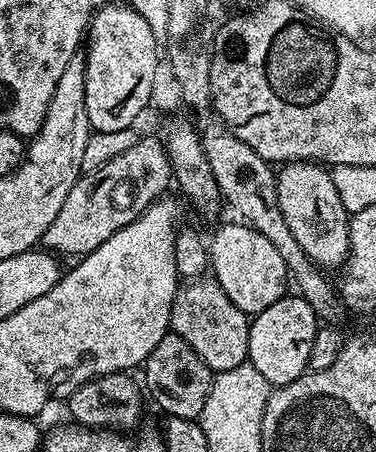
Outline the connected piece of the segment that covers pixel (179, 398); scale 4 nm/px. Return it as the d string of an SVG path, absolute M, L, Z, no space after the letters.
M170 331L163 339L159 339L155 351L151 351L151 355L145 361L143 372L146 385L144 388L149 388L157 396L157 405L162 409L162 414L183 419L200 418L215 374L179 334Z

